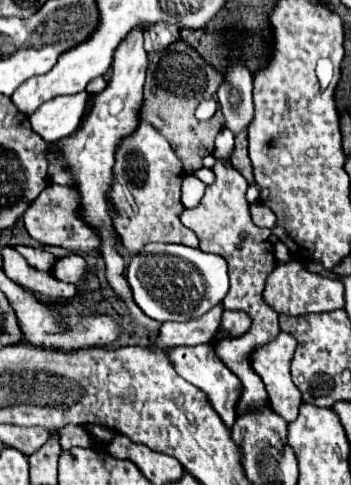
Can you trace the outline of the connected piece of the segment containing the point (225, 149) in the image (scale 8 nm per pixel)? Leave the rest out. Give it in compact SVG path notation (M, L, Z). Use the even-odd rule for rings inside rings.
M223 128L223 130L217 134L215 146L217 146L217 148L215 148L213 156L229 162L229 154L231 154L231 150L233 150L233 134L231 134L227 128Z

